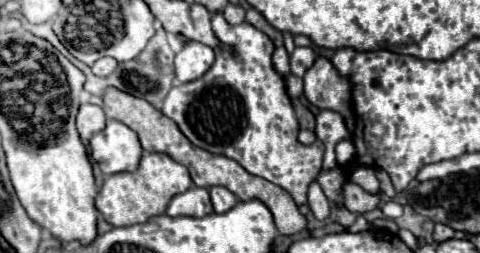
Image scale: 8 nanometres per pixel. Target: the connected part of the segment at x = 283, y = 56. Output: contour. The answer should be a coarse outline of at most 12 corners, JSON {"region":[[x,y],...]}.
{"region":[[276,48],[273,65],[283,76],[290,74],[289,54]]}

